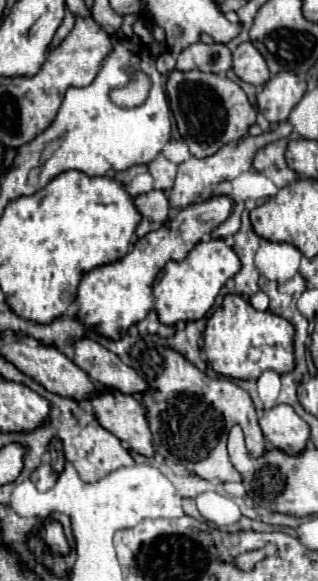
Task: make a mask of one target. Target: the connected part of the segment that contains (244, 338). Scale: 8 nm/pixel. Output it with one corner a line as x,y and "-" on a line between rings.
226,295
222,305
210,315
206,329
204,329
204,355
210,363
210,367
224,375
224,377
232,377
232,379
258,379
262,371
270,369
276,373
288,373
294,369
294,347
292,347
292,339
294,339
294,327
290,321
286,321
284,317
278,317
270,311
256,311
246,299
242,299
240,295

